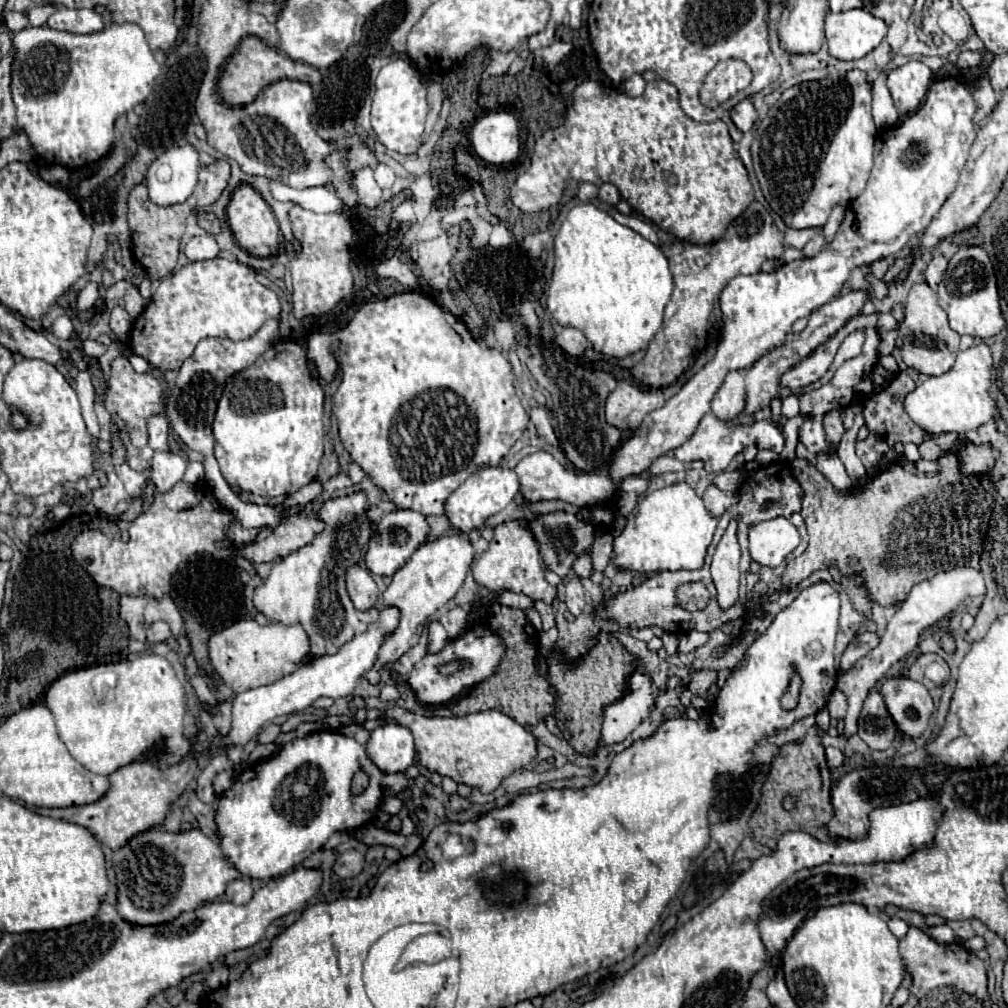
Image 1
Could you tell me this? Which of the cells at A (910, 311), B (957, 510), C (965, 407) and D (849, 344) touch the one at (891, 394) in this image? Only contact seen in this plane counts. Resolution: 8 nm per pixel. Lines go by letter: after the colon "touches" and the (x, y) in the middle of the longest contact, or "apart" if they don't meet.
A: touches (914, 369)
B: touches (867, 479)
C: touches (909, 415)
D: apart

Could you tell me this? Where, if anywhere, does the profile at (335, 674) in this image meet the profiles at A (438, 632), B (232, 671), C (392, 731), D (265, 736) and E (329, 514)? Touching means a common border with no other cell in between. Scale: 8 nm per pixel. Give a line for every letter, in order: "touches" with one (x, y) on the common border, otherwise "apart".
A: apart
B: touches (275, 681)
C: apart
D: touches (262, 727)
E: touches (347, 639)

